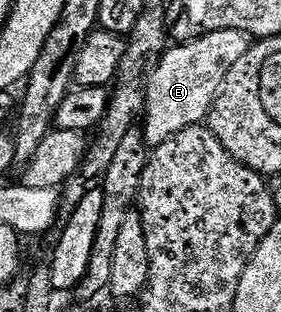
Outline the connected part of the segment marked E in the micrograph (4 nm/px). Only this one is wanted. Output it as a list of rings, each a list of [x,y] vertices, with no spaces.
[[[237,30],[207,32],[204,36],[197,37],[196,40],[179,42],[168,47],[160,59],[160,64],[153,70],[153,76],[148,80],[146,111],[141,117],[141,131],[143,139],[147,141],[148,145],[161,145],[169,138],[176,136],[181,130],[202,125],[211,115],[215,98],[223,89],[223,83],[233,66],[233,62],[237,62],[237,58],[244,56],[248,47],[249,37],[247,33]]]

